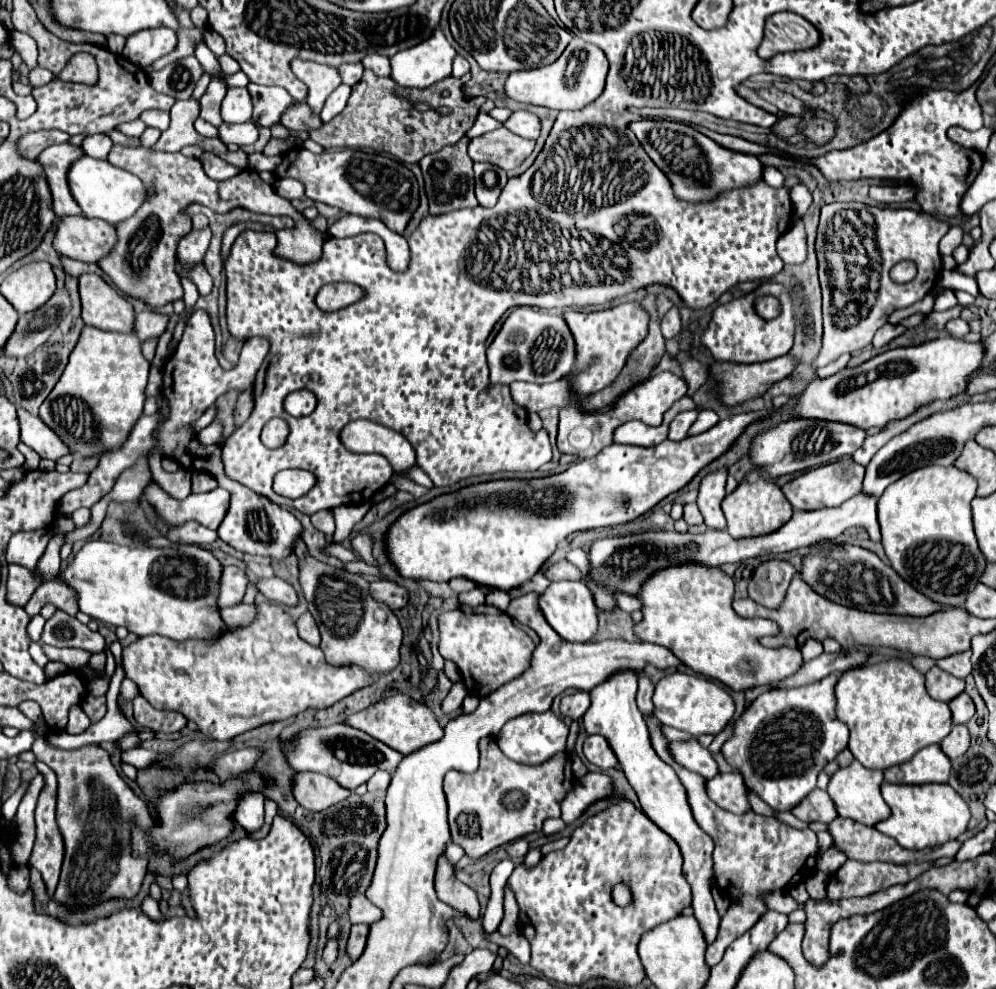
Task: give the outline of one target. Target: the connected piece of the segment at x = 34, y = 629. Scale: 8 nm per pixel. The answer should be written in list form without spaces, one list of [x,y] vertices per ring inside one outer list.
[[[35,616],[35,618],[29,622],[27,630],[29,630],[29,632],[27,632],[29,640],[31,640],[31,642],[37,642],[39,636],[41,636],[41,630],[43,630],[43,618],[41,618],[41,616]]]

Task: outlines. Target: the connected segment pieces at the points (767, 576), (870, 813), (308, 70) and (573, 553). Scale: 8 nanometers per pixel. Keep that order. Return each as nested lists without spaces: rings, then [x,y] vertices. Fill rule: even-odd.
[[[767,560],[761,562],[751,576],[751,584],[749,584],[749,598],[757,600],[761,606],[765,608],[777,608],[777,604],[781,604],[787,588],[789,588],[789,580],[795,576],[797,568],[787,562],[787,560]]]
[[[855,760],[851,766],[839,768],[831,776],[831,782],[829,782],[827,792],[829,792],[831,800],[835,802],[839,816],[851,818],[851,820],[861,822],[865,826],[875,826],[877,822],[889,818],[889,814],[891,814],[891,808],[883,800],[881,790],[879,790],[881,782],[883,782],[883,772],[873,772],[873,770],[865,768],[863,764],[857,764],[857,760]]]
[[[293,60],[291,64],[293,72],[297,78],[301,78],[307,88],[309,88],[309,96],[307,96],[307,104],[313,110],[313,114],[321,114],[325,100],[331,96],[331,92],[341,86],[341,76],[335,68],[329,68],[325,64],[317,64],[317,62],[309,62],[309,60]]]
[[[573,549],[567,554],[567,560],[574,564],[583,575],[590,572],[588,554],[582,549]]]

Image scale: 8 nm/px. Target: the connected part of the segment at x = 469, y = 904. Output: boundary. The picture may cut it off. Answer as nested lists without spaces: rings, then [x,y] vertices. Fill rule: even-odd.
[[[441,856],[439,864],[437,864],[437,876],[435,876],[435,890],[439,900],[443,900],[445,904],[449,904],[455,910],[461,910],[465,914],[469,914],[469,918],[479,918],[481,914],[481,906],[477,900],[477,894],[465,886],[463,882],[457,882],[453,876],[453,866]]]

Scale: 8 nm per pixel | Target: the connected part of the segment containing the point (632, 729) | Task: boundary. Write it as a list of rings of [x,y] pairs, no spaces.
[[[617,672],[613,680],[607,680],[601,686],[595,686],[589,696],[591,696],[591,706],[585,712],[585,732],[587,734],[601,734],[609,740],[629,784],[639,796],[641,810],[647,812],[647,816],[673,840],[679,844],[681,854],[683,854],[683,874],[687,882],[691,884],[693,890],[693,910],[695,918],[705,934],[707,944],[711,944],[717,936],[719,928],[719,914],[715,910],[715,902],[711,896],[711,884],[715,880],[715,870],[713,870],[713,838],[709,838],[701,826],[695,822],[687,792],[677,776],[677,772],[663,762],[657,752],[651,746],[651,736],[649,728],[637,708],[635,702],[637,694],[637,674],[633,672]]]

